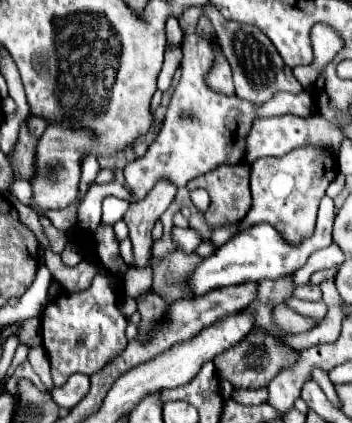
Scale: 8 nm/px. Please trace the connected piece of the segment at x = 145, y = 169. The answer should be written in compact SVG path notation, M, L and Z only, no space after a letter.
M197 32L185 34L183 62L181 62L183 74L171 98L165 126L159 132L157 140L149 146L147 154L125 166L125 180L133 190L133 200L141 200L161 176L173 180L179 188L183 188L193 178L203 176L219 168L221 164L239 164L245 156L245 138L251 132L253 122L259 118L271 118L283 114L295 114L307 118L317 112L313 98L307 92L301 94L277 92L277 96L273 96L261 106L255 106L239 96L219 94L205 82L209 68L213 68L213 60L215 54L207 40L203 40Z

